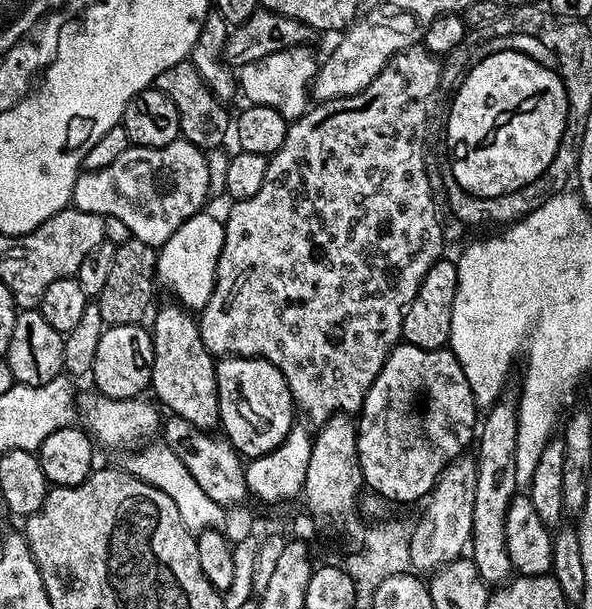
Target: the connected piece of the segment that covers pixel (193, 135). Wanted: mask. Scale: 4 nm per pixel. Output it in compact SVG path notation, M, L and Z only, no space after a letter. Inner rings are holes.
M189 59L176 63L176 67L168 67L168 71L160 71L160 75L156 75L153 88L168 95L168 99L172 99L176 106L181 140L192 143L203 151L214 151L222 147L226 137L228 141L232 133L232 113L230 117L227 106L209 89L208 83L201 78L200 71Z

